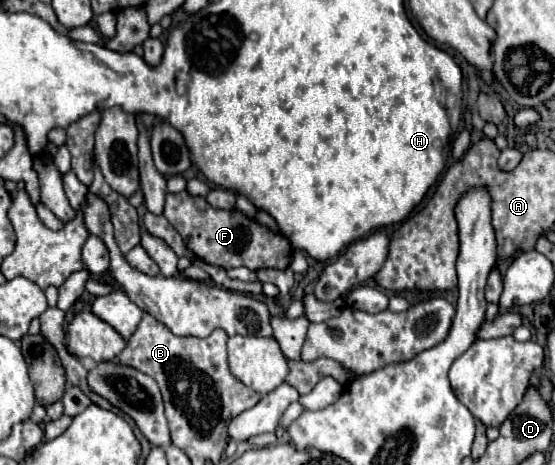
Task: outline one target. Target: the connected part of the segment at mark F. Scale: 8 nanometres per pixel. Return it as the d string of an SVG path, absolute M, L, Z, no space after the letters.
M186 191L168 195L164 217L180 233L186 247L210 265L222 269L244 265L258 271L266 267L286 269L292 261L292 245L284 235L270 231L266 225L260 225L256 219L250 219L236 209L214 209L204 197L190 197Z

